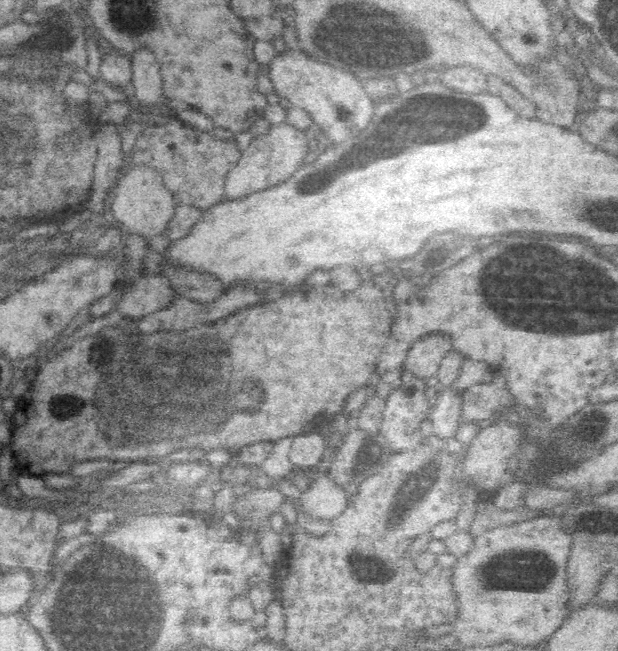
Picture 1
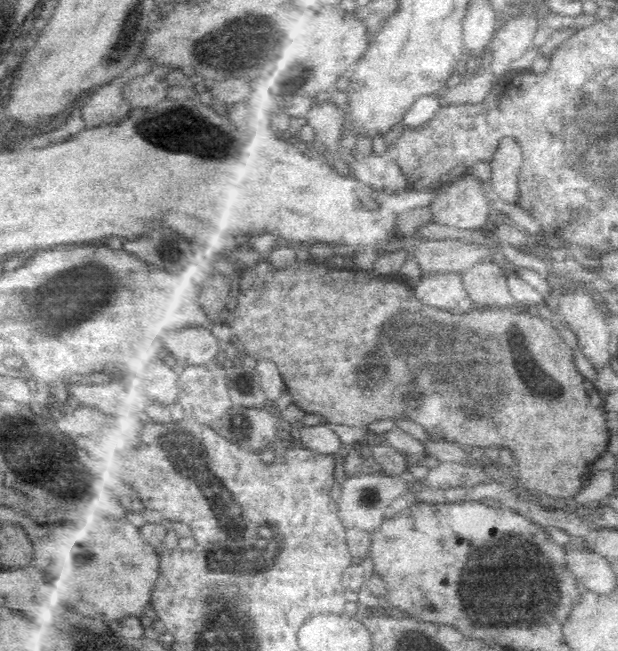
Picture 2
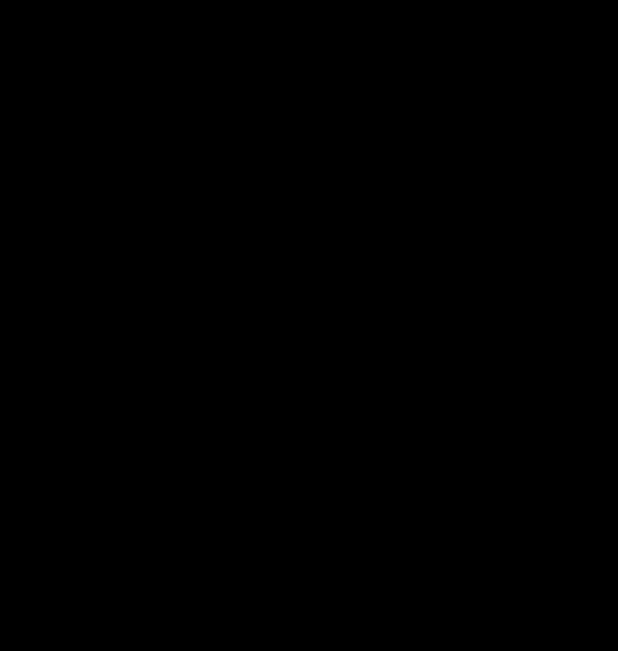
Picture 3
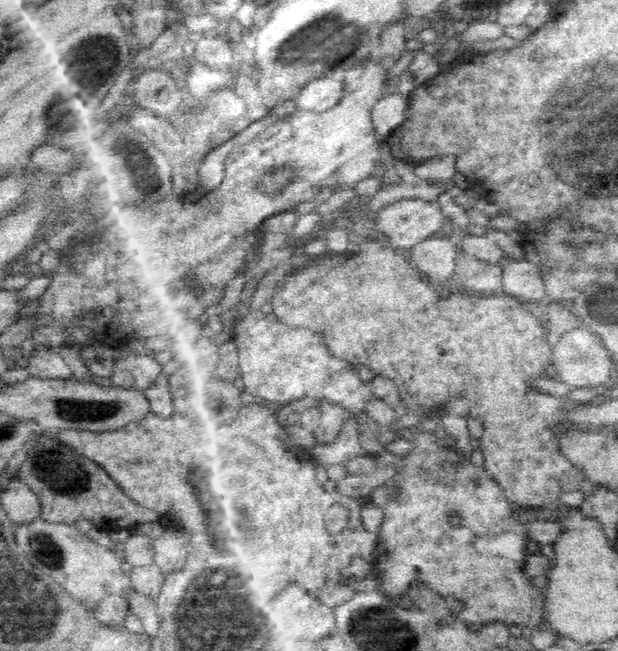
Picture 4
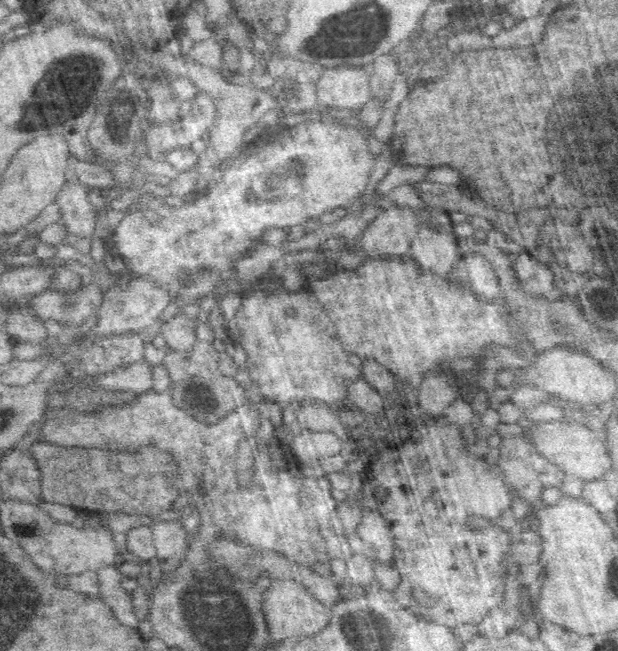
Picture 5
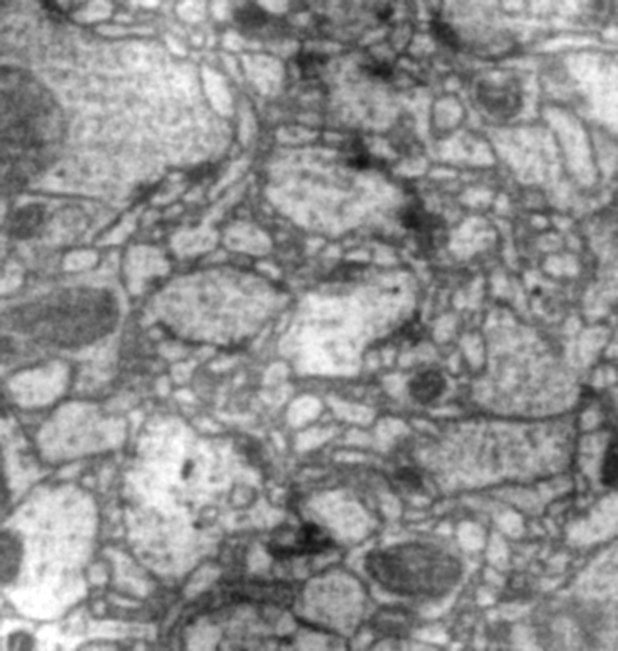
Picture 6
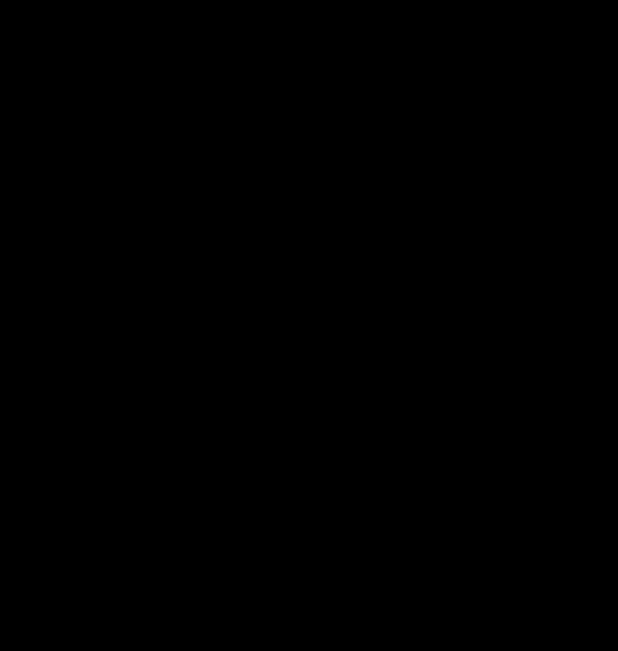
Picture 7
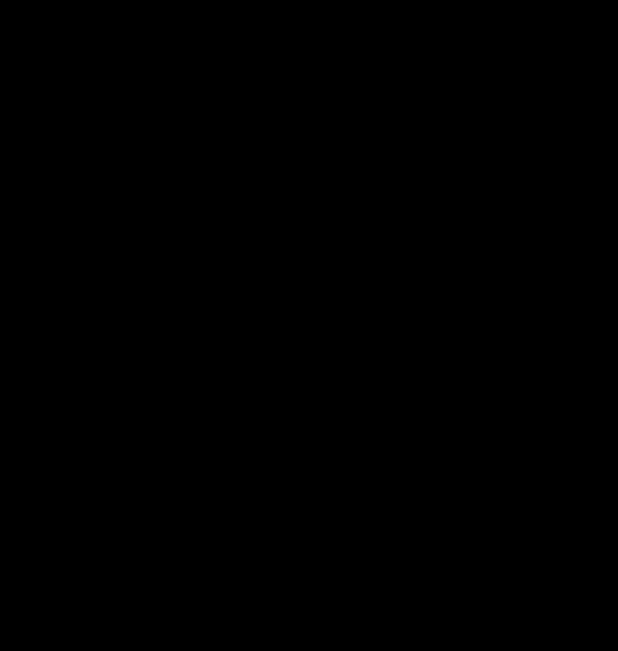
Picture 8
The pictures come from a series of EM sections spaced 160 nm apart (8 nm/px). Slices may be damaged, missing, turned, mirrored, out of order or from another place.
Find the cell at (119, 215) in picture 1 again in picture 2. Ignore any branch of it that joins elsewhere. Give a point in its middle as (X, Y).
(462, 204)

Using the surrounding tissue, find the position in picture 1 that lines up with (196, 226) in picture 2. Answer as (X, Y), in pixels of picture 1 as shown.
(419, 215)

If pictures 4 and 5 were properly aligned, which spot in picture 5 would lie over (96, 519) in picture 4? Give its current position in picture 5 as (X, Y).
(93, 511)

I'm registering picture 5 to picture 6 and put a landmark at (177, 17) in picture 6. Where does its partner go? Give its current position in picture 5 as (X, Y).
(440, 17)

